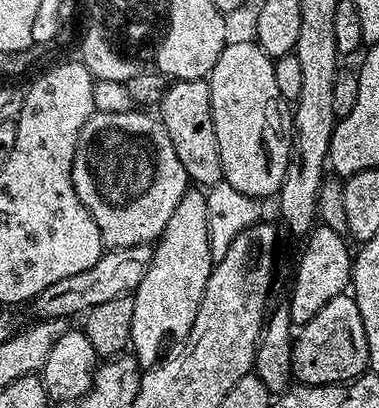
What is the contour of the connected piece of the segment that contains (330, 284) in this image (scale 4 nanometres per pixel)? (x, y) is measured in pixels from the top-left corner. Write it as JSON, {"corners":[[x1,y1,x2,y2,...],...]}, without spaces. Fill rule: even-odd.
{"corners":[[317,225,303,239,304,251,300,254,300,263,296,266,296,279,292,282,292,295,288,298,286,309,293,327,305,326,325,304,330,304,334,296,345,293,352,280,353,251,348,251,349,243,345,235,330,228],[305,241,305,242,304,242],[345,242,345,243,344,243],[348,245,348,246,347,246]]}

